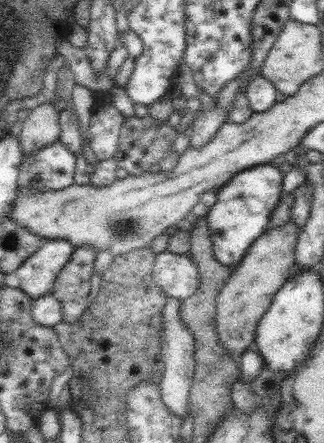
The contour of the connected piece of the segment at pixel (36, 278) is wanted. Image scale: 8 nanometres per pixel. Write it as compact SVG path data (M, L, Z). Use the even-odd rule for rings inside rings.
M63 239L45 240L19 269L19 289L33 299L51 294L53 283L73 255L75 247Z

